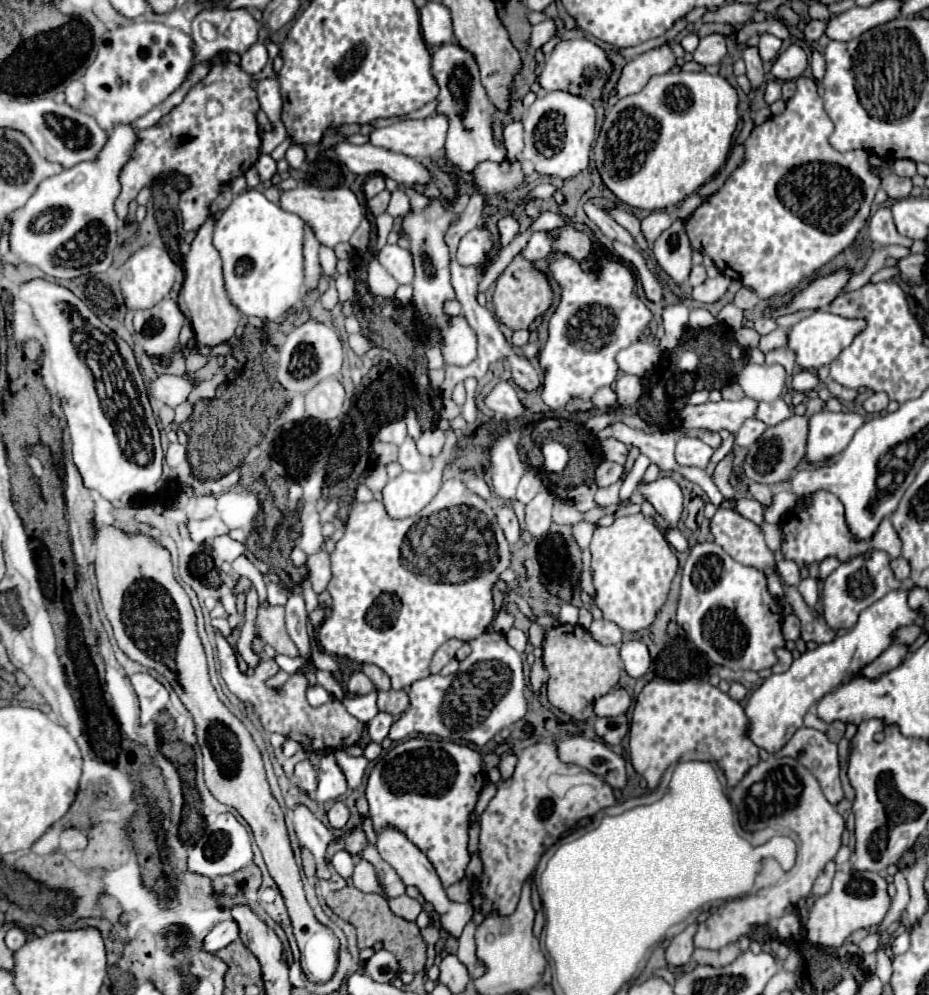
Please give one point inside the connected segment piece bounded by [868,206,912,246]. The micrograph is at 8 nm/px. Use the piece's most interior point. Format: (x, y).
(882, 230)

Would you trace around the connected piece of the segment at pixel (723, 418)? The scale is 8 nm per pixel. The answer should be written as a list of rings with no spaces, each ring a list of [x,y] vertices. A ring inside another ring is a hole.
[[[742,398],[738,402],[704,402],[698,406],[686,406],[680,414],[682,426],[702,430],[730,430],[736,432],[744,420],[754,418],[756,400]]]

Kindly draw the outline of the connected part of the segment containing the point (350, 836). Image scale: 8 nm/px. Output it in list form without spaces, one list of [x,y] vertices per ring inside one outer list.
[[[358,828],[358,830],[354,830],[354,832],[344,834],[338,842],[330,844],[330,846],[328,846],[328,854],[326,854],[326,858],[330,860],[332,854],[338,852],[338,850],[346,850],[346,852],[350,852],[350,854],[354,856],[354,854],[358,854],[358,852],[364,848],[364,844],[366,844],[366,834]]]

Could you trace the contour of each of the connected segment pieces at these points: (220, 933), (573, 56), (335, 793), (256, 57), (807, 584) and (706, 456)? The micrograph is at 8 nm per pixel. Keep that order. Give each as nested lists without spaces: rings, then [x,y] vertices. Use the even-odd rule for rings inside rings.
[[[224,920],[220,924],[216,924],[216,928],[206,936],[204,940],[204,948],[208,952],[218,952],[222,948],[226,948],[228,944],[236,942],[240,938],[240,928],[236,926],[234,920]]]
[[[574,38],[560,42],[552,54],[546,58],[546,64],[542,68],[542,74],[538,78],[540,86],[550,92],[550,90],[568,90],[572,94],[580,96],[590,96],[590,100],[600,98],[602,88],[612,72],[612,64],[606,60],[606,54],[602,48],[598,48],[594,42],[586,38]]]
[[[326,752],[322,756],[318,772],[320,772],[320,782],[318,782],[316,798],[320,802],[334,802],[338,796],[346,794],[346,790],[348,790],[346,774],[340,768],[340,764],[336,762],[336,756],[332,752]]]
[[[256,42],[254,46],[250,46],[250,50],[246,50],[246,54],[242,54],[240,68],[252,76],[252,74],[258,74],[266,66],[266,60],[268,60],[266,46]]]
[[[804,578],[798,586],[798,592],[802,594],[806,606],[810,606],[810,608],[816,606],[816,602],[818,602],[818,582],[814,578]]]
[[[684,436],[676,444],[676,462],[680,466],[706,468],[712,454],[714,454],[714,450],[708,444],[704,444],[702,440],[698,440],[698,438]]]

